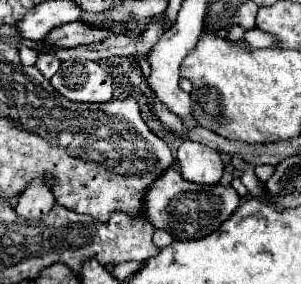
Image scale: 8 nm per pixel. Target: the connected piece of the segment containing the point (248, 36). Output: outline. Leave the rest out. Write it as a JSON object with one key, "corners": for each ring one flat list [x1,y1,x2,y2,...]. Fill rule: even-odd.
{"corners":[[251,29,251,31,245,31,243,43,251,49,267,49,273,45,273,39,269,39,269,35,265,35,261,29]]}

